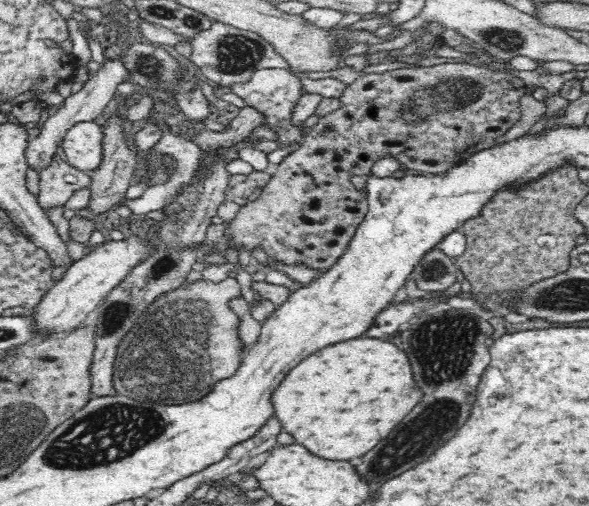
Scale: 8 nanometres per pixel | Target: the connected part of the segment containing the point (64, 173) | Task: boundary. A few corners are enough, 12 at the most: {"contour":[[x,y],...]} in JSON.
{"contour":[[54,154],[39,172],[38,204],[64,206],[91,178]]}

